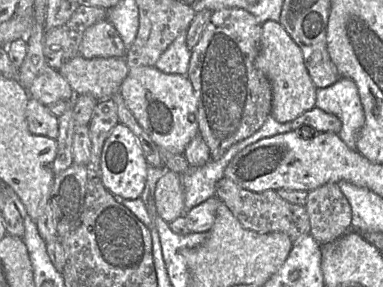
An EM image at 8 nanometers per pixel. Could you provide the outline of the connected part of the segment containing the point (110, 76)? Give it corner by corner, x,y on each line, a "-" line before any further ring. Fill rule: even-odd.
78,55
60,69
75,94
89,94
97,101
112,98
121,90
129,68
126,57
85,58

